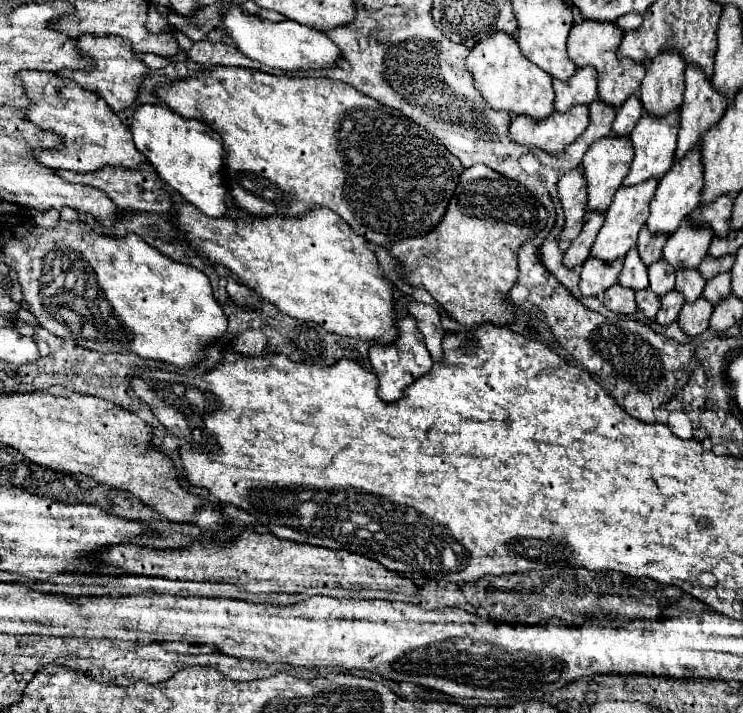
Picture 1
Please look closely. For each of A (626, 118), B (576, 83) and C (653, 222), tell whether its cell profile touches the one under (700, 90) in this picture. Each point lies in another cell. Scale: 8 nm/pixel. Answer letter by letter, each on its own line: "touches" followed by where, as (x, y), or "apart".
A: apart
B: apart
C: touches (685, 154)

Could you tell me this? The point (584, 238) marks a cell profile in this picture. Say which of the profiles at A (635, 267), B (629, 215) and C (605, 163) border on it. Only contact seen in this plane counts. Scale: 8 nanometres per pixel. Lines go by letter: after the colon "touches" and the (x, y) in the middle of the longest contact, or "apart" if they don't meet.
A: apart
B: touches (597, 234)
C: touches (595, 211)

